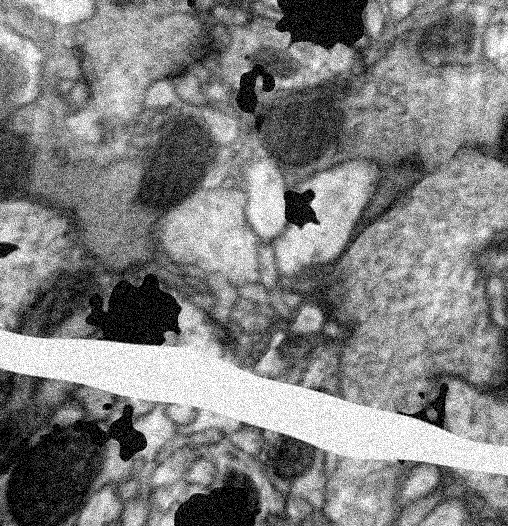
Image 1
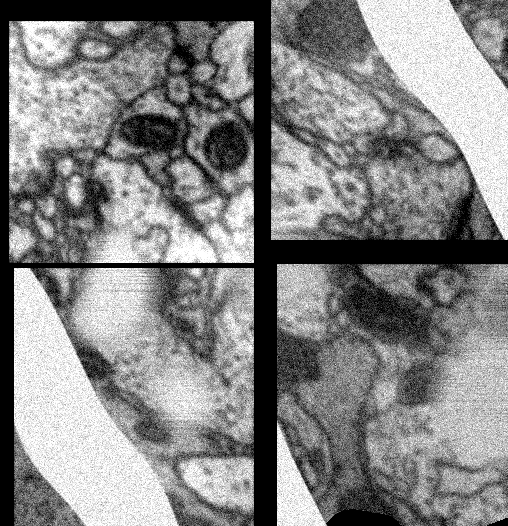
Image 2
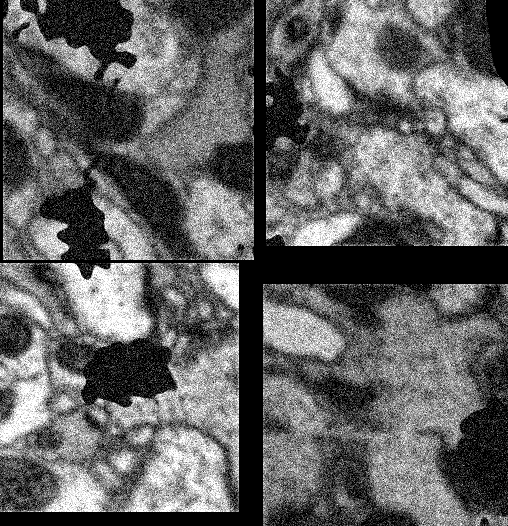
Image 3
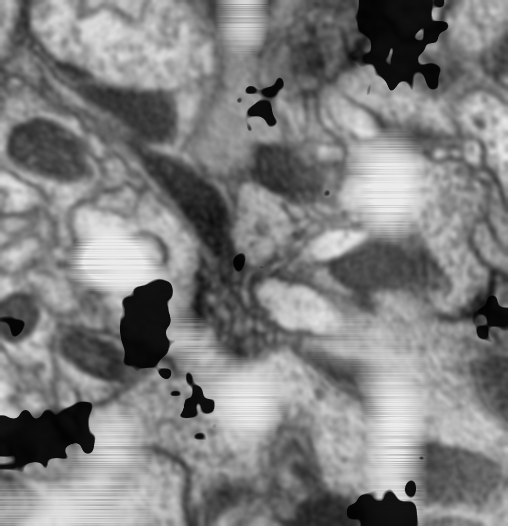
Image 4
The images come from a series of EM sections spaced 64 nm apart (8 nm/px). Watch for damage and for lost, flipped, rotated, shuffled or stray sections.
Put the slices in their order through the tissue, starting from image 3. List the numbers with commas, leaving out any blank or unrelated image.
3, 4, 2, 1

